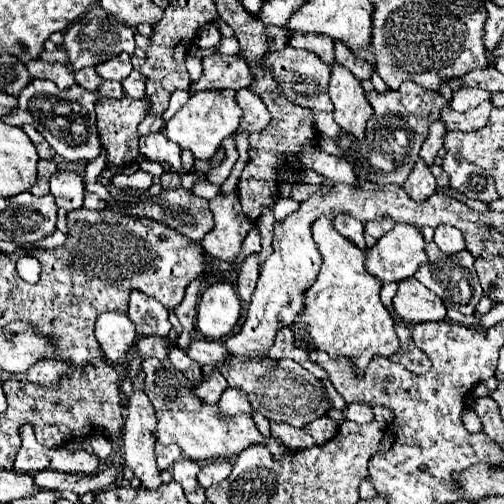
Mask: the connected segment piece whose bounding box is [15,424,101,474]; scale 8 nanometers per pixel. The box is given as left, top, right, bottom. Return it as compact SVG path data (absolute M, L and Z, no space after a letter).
M21 426L21 450L15 458L15 470L21 472L39 472L39 470L57 470L57 472L79 472L79 474L95 474L99 470L99 460L93 458L85 450L71 452L65 447L47 448L35 440L33 426Z

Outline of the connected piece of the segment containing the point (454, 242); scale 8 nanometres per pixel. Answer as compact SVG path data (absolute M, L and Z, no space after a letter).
M437 226L435 228L435 244L447 254L455 254L455 252L465 250L463 234L451 226Z

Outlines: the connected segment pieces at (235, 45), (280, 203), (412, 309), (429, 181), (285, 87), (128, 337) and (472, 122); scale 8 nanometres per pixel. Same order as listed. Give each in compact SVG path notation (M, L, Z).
M223 38L217 46L217 50L221 54L241 54L241 44L237 42L237 38Z
M279 198L279 200L275 202L275 206L273 206L275 218L277 218L277 220L287 218L289 214L293 214L293 212L297 210L297 206L299 206L299 202L295 202L295 200L291 200L291 198Z
M405 278L393 298L393 310L407 322L441 322L447 318L447 308L439 296L427 290L419 280Z
M417 160L411 174L409 174L409 178L405 180L403 188L407 190L407 194L413 200L425 200L427 196L431 196L437 190L437 180L431 174L429 166L423 160Z
M287 46L283 50L267 52L263 56L263 68L269 70L275 76L275 80L281 88L281 94L289 102L293 102L297 106L303 106L303 108L309 108L309 110L331 112L333 104L331 104L331 98L327 94L327 82L329 82L331 68L327 68L327 64L323 64L323 60L319 60L319 56L315 56L313 52L295 50L291 46Z
M107 312L99 316L95 324L95 336L105 358L109 362L121 362L137 338L137 326L131 322L129 314Z
M483 102L477 108L471 108L467 112L455 112L451 106L447 106L441 110L441 120L447 124L449 130L471 132L471 130L479 130L487 124L491 108L493 108L491 102Z

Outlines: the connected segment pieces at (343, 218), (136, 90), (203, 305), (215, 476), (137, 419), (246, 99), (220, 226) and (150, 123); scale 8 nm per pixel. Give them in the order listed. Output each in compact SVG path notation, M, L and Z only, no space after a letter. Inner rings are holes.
M337 214L335 216L335 228L343 236L347 236L349 240L353 240L357 246L365 248L365 240L363 240L363 228L365 228L365 224L361 220L355 220L349 214Z
M133 70L125 80L121 80L125 94L131 98L143 98L145 96L145 82L147 82L145 76L137 70Z
M227 280L209 284L197 306L197 328L211 340L225 338L237 324L241 314L241 298Z
M229 462L205 464L205 466L201 466L201 472L199 472L197 480L199 480L199 484L201 484L203 488L209 488L209 486L213 486L213 484L223 482L223 480L229 476L229 472L231 472L231 464L229 464Z
M139 374L133 380L133 392L129 394L129 406L127 406L127 418L125 418L125 428L123 428L123 448L125 448L125 464L133 470L135 478L141 480L143 488L149 490L159 490L159 486L163 484L161 480L161 472L157 468L155 462L155 428L157 428L157 418L155 418L155 408L149 400L149 396L145 394L145 386L143 386L143 374Z
M243 88L243 90L237 92L237 102L239 102L241 110L243 110L241 130L247 130L247 132L263 132L263 128L269 126L271 116L267 112L267 106L249 88Z
M237 192L217 196L209 202L209 208L215 218L215 228L201 240L201 246L209 258L233 262L241 252L241 242L255 224L243 214Z
M147 114L145 120L139 124L139 134L145 136L149 132L159 132L163 126L165 126L163 114Z

